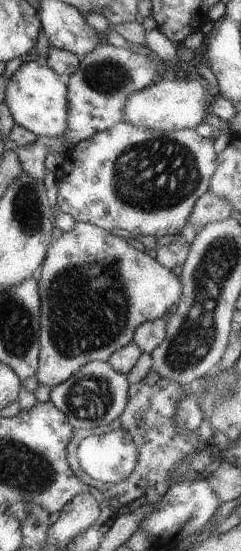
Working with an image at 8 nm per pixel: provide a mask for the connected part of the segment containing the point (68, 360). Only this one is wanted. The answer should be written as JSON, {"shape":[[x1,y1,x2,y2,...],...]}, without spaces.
{"shape":[[76,222,75,227,71,231,63,232,61,238,52,243,46,253,46,259,40,267,41,275,38,278,39,281,39,296,41,303,41,329,39,338,39,358,38,358,38,369,37,379,39,383,48,385,50,388,56,387,61,383,64,383,74,375,81,367,87,365,87,363,93,361,107,362,107,359,121,349,126,347,129,343,133,342,134,332,139,325,143,323,160,319,168,314,168,311,173,305,178,306,178,302,183,297,183,283,181,283,180,277,177,277,173,270,166,269,162,264,159,264,156,259,151,257,149,251,142,249,140,246,135,245,134,242,125,239,125,237,118,237,115,233,105,231,105,229,96,227,91,223]]}

